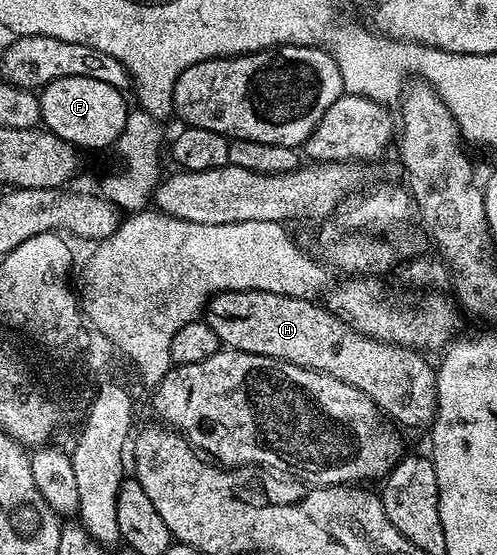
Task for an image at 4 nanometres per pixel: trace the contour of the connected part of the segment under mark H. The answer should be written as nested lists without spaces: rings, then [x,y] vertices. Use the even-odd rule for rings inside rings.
[[[219,292],[218,295],[213,296],[212,299],[208,301],[206,319],[210,330],[214,330],[214,334],[218,334],[220,343],[225,349],[234,352],[245,352],[246,354],[262,354],[266,358],[278,358],[279,360],[290,362],[294,366],[302,366],[303,368],[309,368],[310,370],[321,372],[327,376],[333,376],[342,382],[346,382],[350,386],[354,386],[358,390],[362,390],[362,394],[366,394],[376,403],[377,409],[380,409],[386,416],[387,414],[393,416],[398,423],[410,428],[429,427],[435,419],[435,367],[433,365],[430,366],[427,360],[421,357],[423,355],[419,351],[411,348],[402,348],[397,344],[383,344],[380,340],[371,340],[370,337],[353,330],[348,324],[342,323],[335,314],[328,311],[327,307],[320,305],[319,308],[318,305],[312,303],[316,302],[308,298],[283,296],[282,294],[270,294],[269,292]]]

